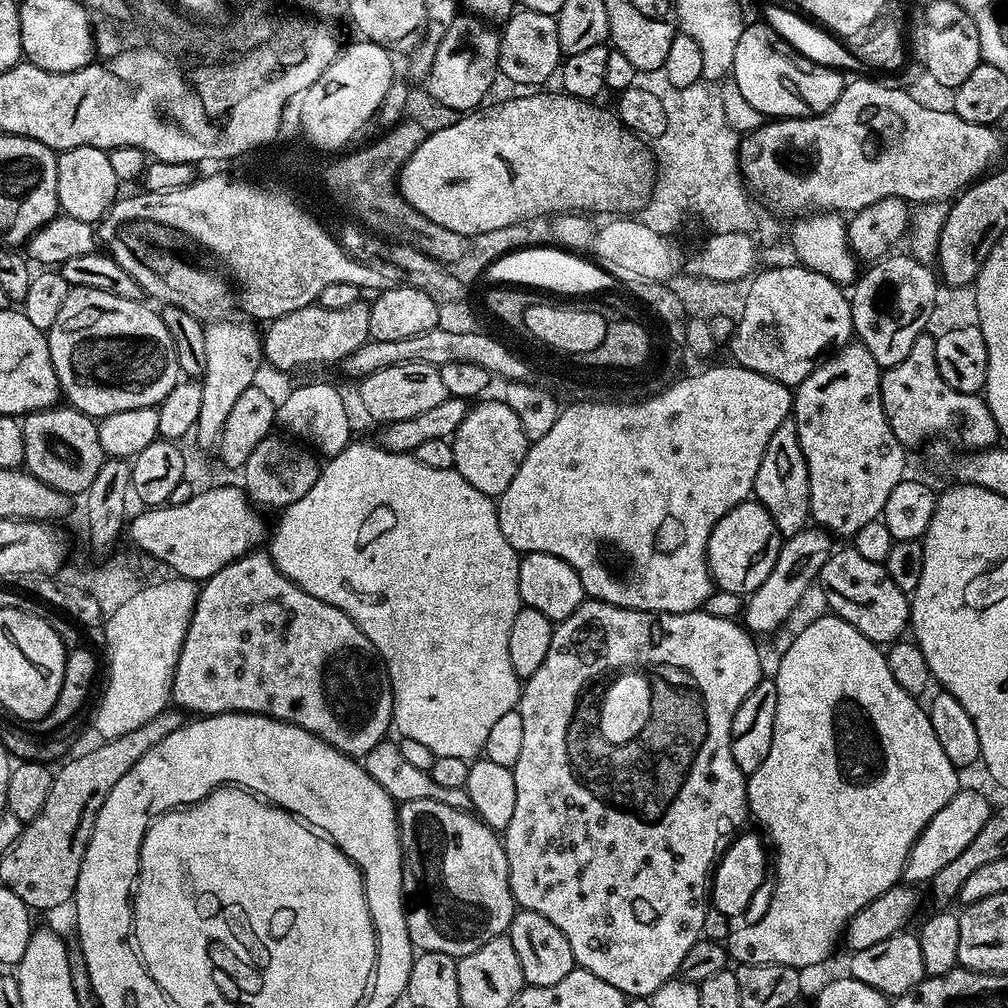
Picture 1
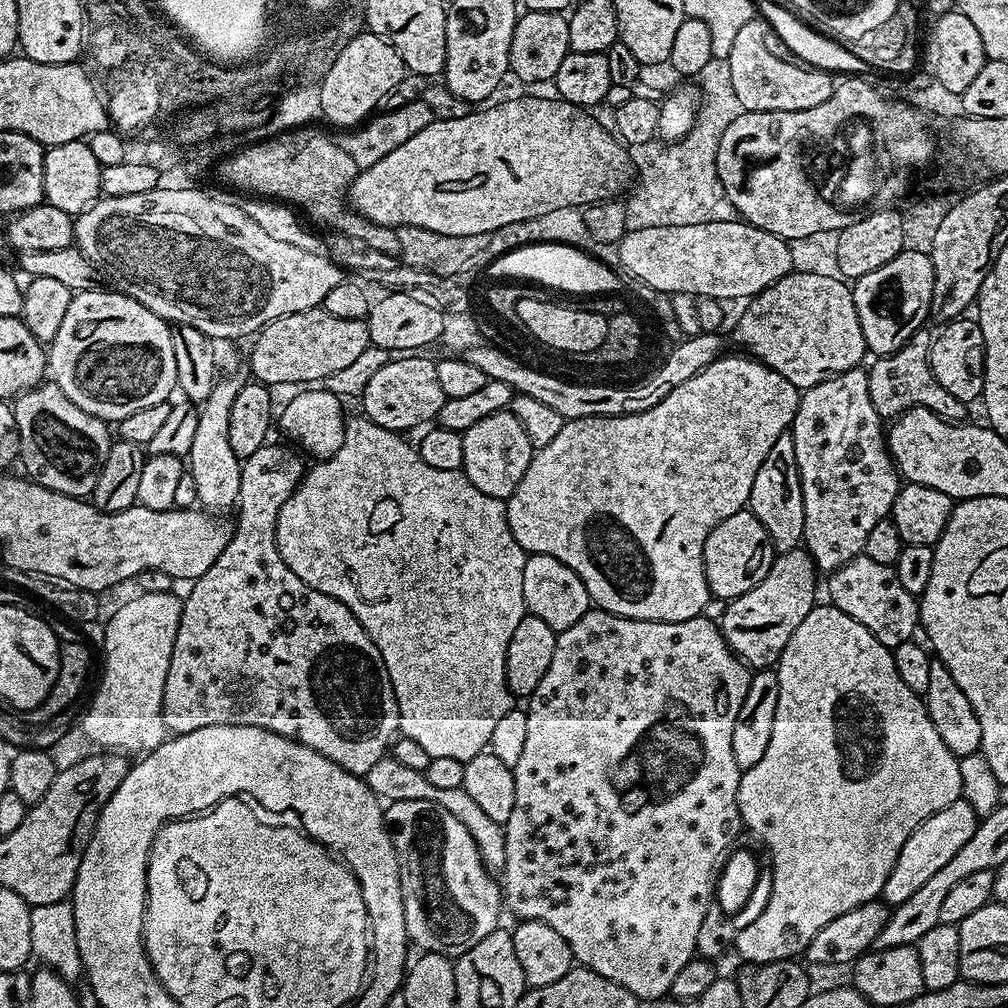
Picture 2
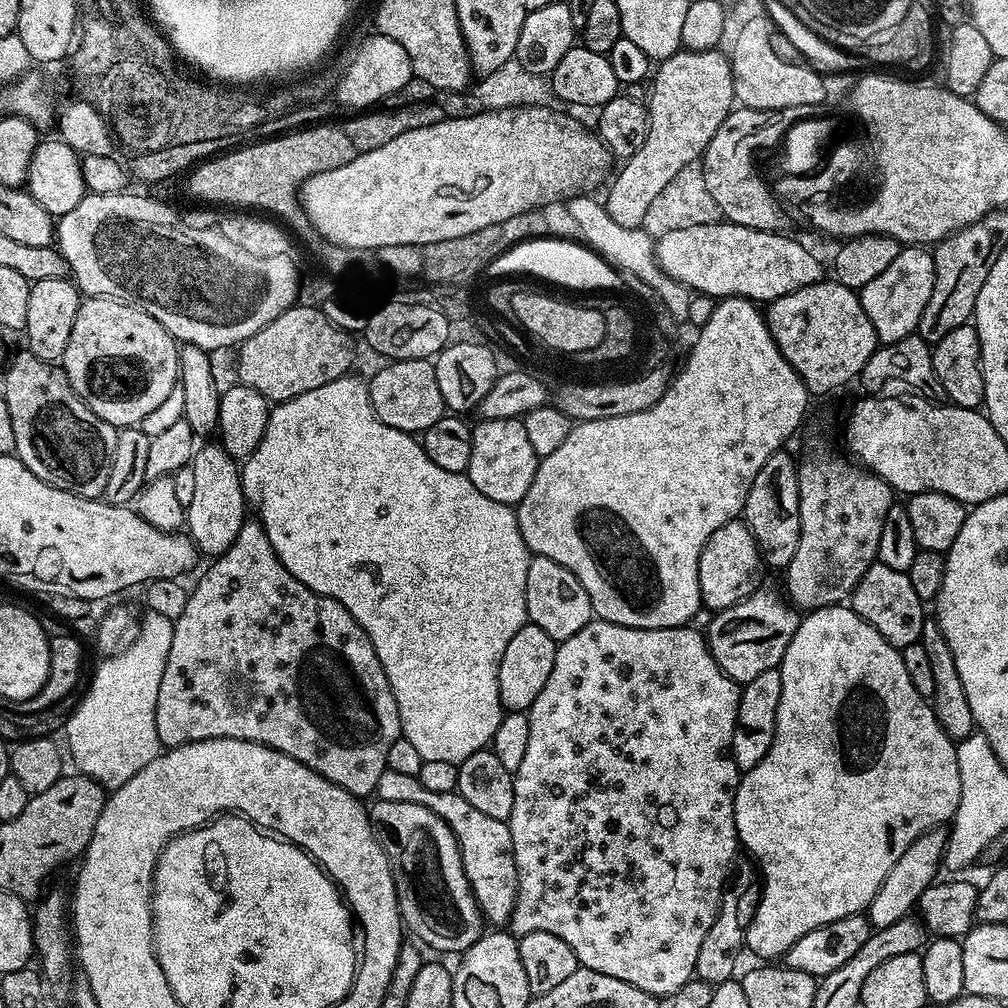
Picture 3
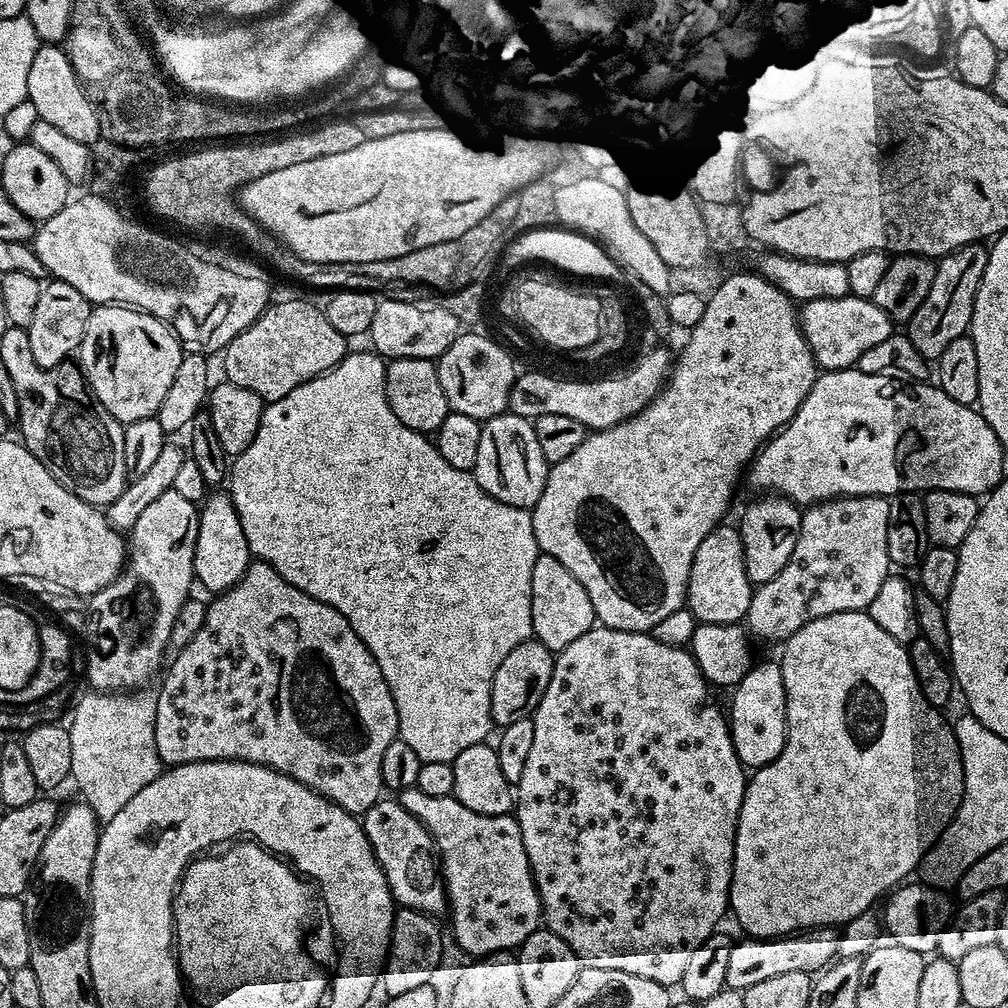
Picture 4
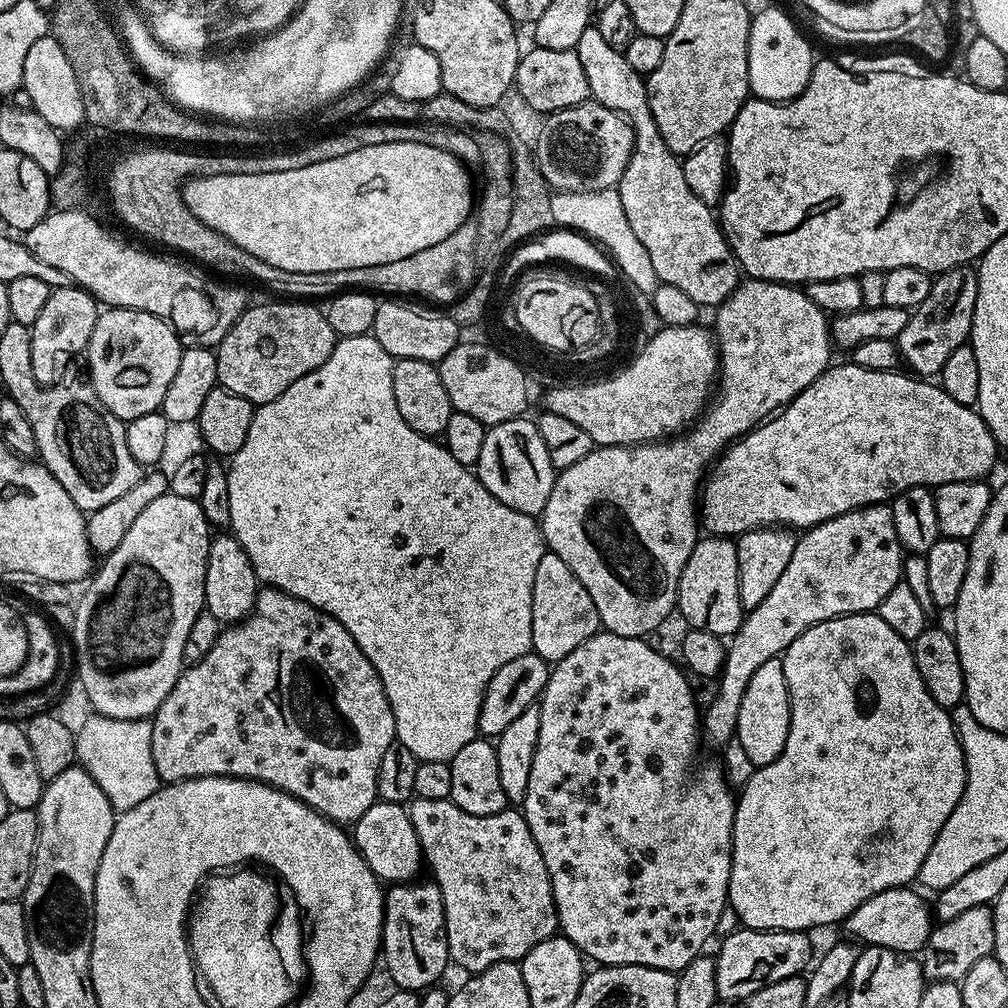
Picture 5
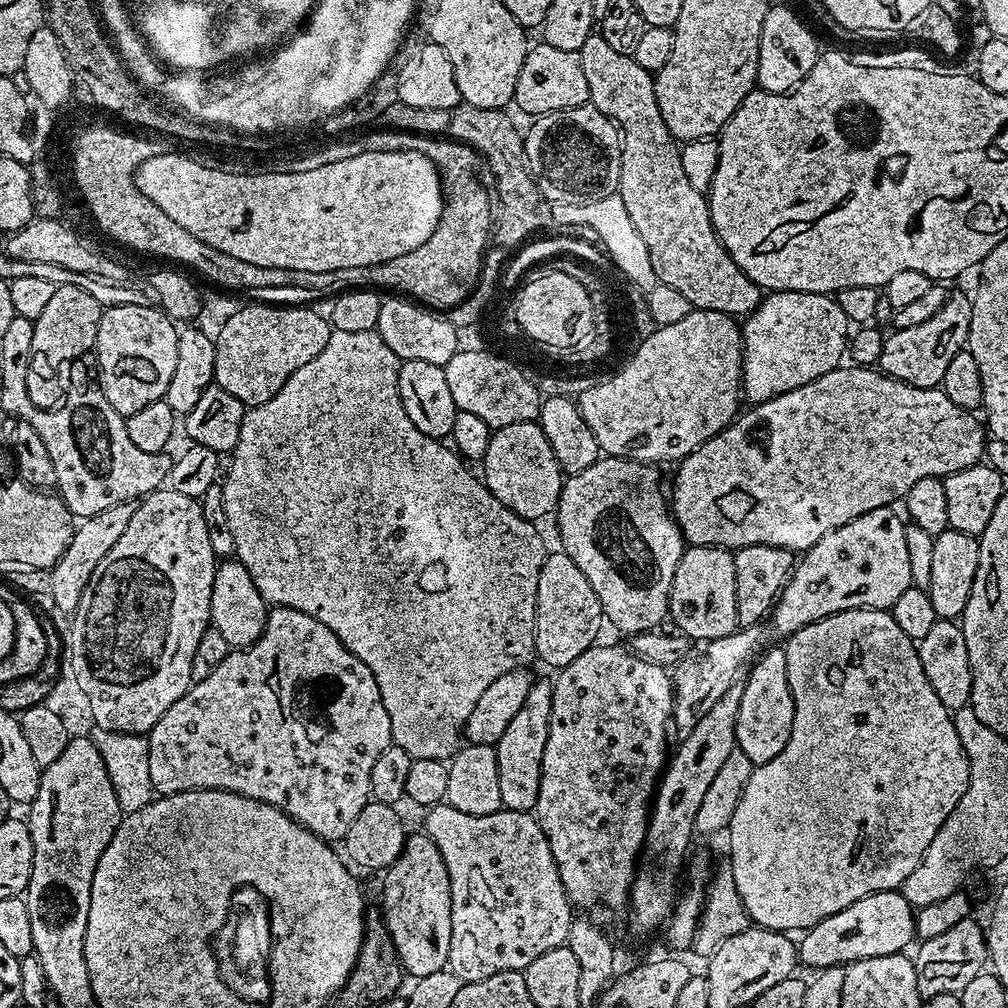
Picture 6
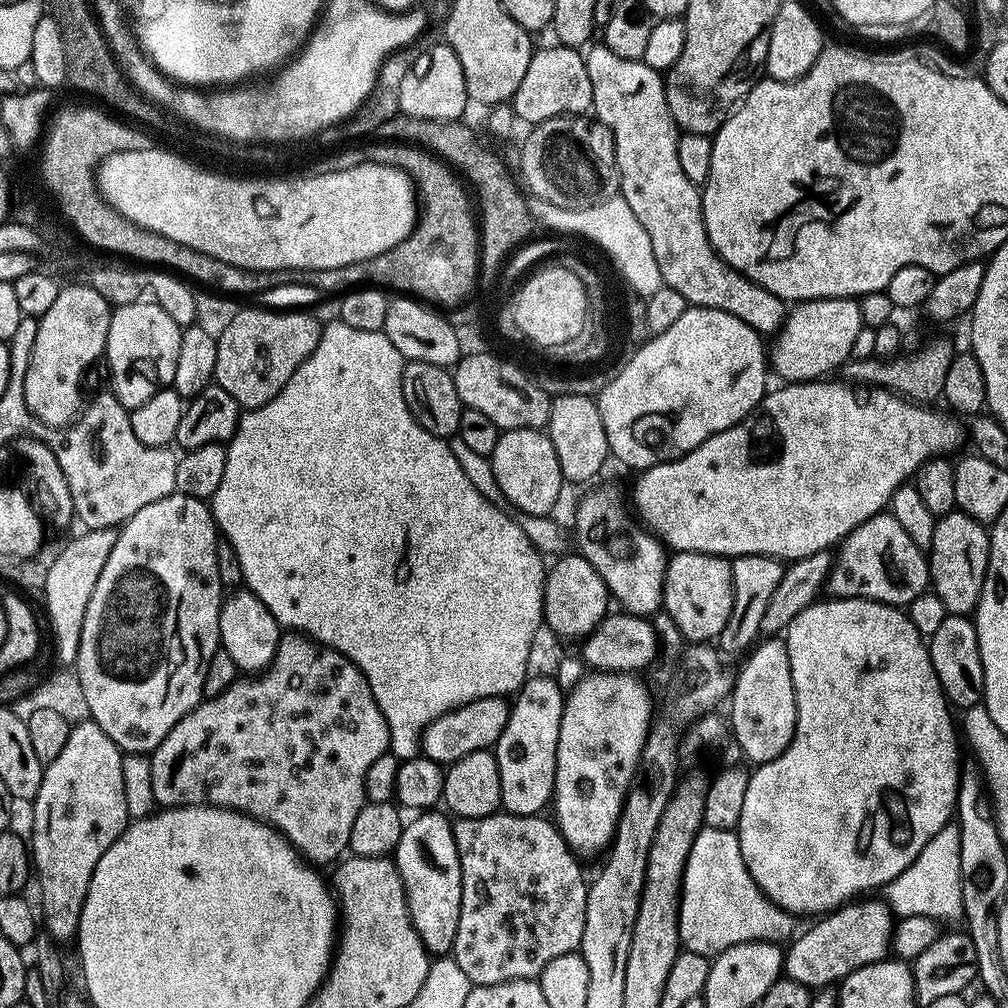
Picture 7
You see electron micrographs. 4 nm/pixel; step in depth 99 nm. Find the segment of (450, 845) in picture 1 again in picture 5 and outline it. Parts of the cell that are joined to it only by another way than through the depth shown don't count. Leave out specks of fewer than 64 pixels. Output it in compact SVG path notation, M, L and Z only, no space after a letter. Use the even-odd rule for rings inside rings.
M377 802L358 818L354 825L354 843L356 850L366 866L382 882L412 882L422 872L422 853L418 834L410 822L407 811L399 804Z

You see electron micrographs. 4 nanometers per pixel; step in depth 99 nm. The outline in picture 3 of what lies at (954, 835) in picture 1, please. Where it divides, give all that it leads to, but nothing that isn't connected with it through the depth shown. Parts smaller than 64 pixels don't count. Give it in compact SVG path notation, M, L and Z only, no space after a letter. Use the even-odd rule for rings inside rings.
M939 827L922 833L914 842L910 842L910 846L906 846L906 854L902 854L902 858L898 858L898 862L890 866L890 874L886 874L882 886L878 886L878 894L874 894L874 898L868 903L866 915L873 929L885 928L898 922L917 907L920 895L941 875L947 841L947 831Z

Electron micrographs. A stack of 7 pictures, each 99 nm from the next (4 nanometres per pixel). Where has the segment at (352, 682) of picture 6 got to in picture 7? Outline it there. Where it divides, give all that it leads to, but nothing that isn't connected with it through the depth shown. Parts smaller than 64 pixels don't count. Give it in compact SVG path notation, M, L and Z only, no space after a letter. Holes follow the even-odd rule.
M289 631L287 634L281 635L280 645L274 654L274 658L270 662L270 666L264 669L263 672L253 675L251 678L236 678L232 685L229 686L225 692L220 692L216 697L205 698L201 700L193 712L186 714L186 718L182 718L182 722L178 722L178 726L174 726L174 730L170 730L170 734L166 734L166 738L162 738L160 745L155 748L150 754L152 765L150 766L150 782L154 786L154 798L157 805L161 809L165 808L185 808L186 806L194 806L195 804L211 804L214 808L232 808L235 812L245 812L246 815L260 820L263 824L268 824L271 828L275 828L277 832L290 841L293 848L296 849L299 855L303 856L305 860L311 862L313 865L321 866L320 864L331 865L333 862L339 861L341 857L348 852L348 843L350 842L350 830L354 826L354 818L358 818L358 810L362 810L365 804L364 799L364 783L366 782L366 770L370 770L371 764L377 759L382 758L384 752L389 751L388 746L388 723L382 714L382 710L378 710L378 702L374 702L374 694L370 690L370 686L366 682L366 678L362 674L362 670L358 670L358 666L354 666L354 662L350 662L340 652L335 652L333 648L326 647L325 644L320 644L310 636L305 636L303 632Z

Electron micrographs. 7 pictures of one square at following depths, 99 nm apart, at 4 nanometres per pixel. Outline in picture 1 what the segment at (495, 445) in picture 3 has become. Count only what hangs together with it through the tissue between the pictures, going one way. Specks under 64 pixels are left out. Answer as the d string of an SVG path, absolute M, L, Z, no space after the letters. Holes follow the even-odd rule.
M481 399L481 404L473 403L469 407L466 418L462 418L462 426L450 437L454 450L454 467L474 490L482 490L482 494L499 498L510 486L514 474L518 474L518 466L524 461L530 443L522 430L522 422L518 422L514 410L506 406L503 399Z

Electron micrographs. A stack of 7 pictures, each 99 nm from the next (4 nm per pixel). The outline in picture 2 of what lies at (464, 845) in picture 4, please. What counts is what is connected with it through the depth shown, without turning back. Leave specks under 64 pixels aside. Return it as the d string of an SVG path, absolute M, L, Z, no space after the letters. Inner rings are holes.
M391 754L384 756L378 762L374 762L374 766L370 766L370 770L363 777L363 780L368 783L370 790L374 795L380 797L381 801L414 802L415 800L425 800L442 806L442 810L450 810L450 814L454 814L454 818L458 818L458 822L462 822L462 826L466 826L466 830L470 830L470 838L474 838L482 862L488 867L488 871L496 874L503 869L506 862L504 825L494 822L494 818L489 818L470 799L470 794L466 794L464 787L455 788L455 790L441 790L439 786L426 782L424 773L418 770L410 770L410 766L402 766L402 762L395 760Z

